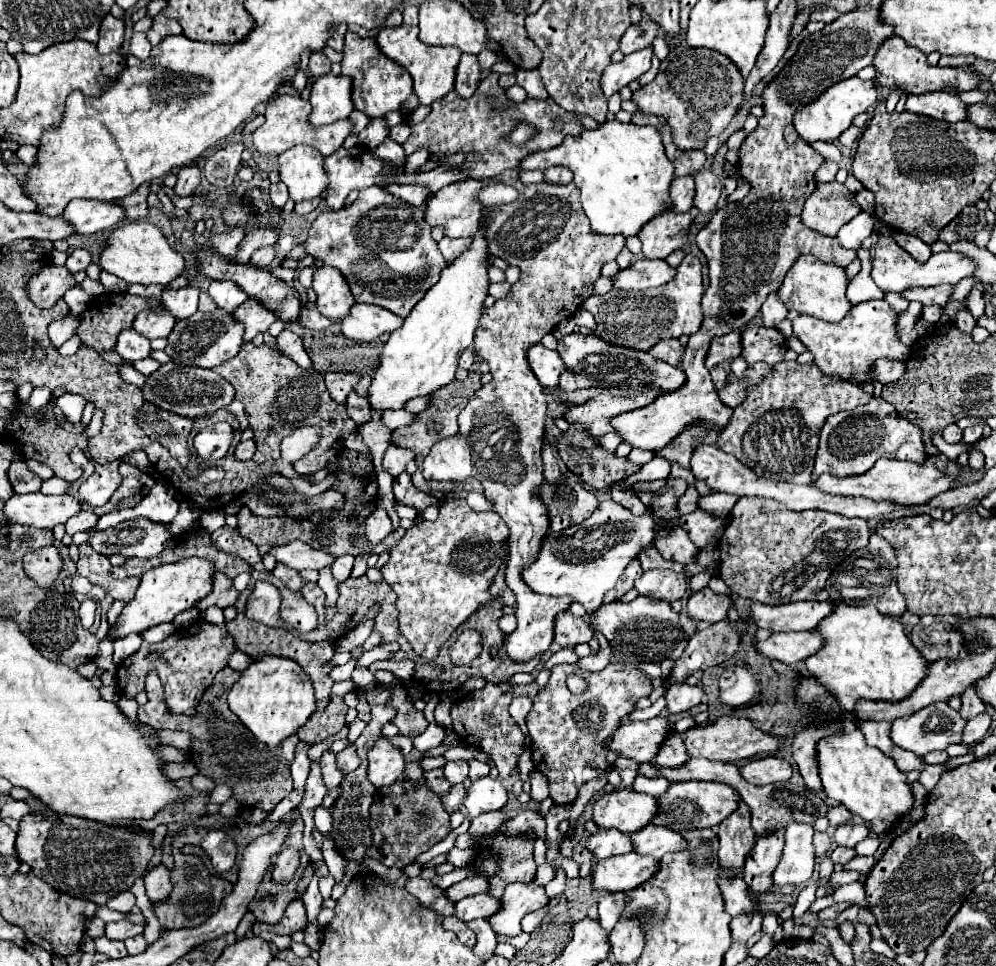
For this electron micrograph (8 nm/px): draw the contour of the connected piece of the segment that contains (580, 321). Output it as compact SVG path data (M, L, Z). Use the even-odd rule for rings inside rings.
M577 310L577 314L575 314L575 324L579 327L589 328L591 330L595 330L597 325L593 315L587 310Z

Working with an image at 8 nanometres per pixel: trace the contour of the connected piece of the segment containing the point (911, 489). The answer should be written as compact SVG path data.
M879 458L871 470L865 474L853 476L853 478L833 478L831 474L823 474L815 486L821 486L821 490L829 494L841 494L841 496L865 496L873 500L881 498L893 498L893 502L905 502L905 504L925 504L929 498L955 488L957 478L949 476L947 472L939 470L933 462L899 462L899 460L889 460L889 458Z

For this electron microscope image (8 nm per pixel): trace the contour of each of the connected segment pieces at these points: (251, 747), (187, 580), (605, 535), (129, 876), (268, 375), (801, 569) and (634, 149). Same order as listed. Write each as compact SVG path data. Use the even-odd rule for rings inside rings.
M225 668L217 674L213 680L213 686L207 690L207 700L197 708L195 716L185 714L171 714L171 712L159 712L159 708L167 708L163 700L163 684L157 676L157 672L149 672L149 702L137 710L137 720L143 724L149 724L159 730L187 730L193 736L191 746L191 760L201 770L201 774L213 778L217 784L227 784L235 798L241 802L241 806L247 808L261 808L265 812L271 812L291 790L293 780L289 766L295 758L295 746L299 742L297 734L291 734L281 742L281 746L263 746L253 738L253 734L241 724L241 720L229 710L227 706L227 694L231 686L239 680L239 672Z
M197 556L183 558L175 564L163 564L151 568L149 572L145 572L135 598L123 608L123 614L117 620L117 628L113 628L117 630L115 638L125 638L127 634L133 632L139 634L151 626L173 622L173 618L179 612L193 608L199 600L203 600L213 590L213 574L215 574L215 564Z
M667 476L665 488L653 492L653 500L647 506L643 516L635 516L615 504L613 500L605 500L585 522L563 530L561 534L549 534L541 546L541 554L529 570L525 570L523 578L527 586L537 594L547 596L573 596L575 602L581 602L589 614L599 610L603 604L603 596L611 590L627 564L639 556L641 550L647 550L655 544L655 522L663 526L679 524L677 500L685 494L687 482Z
M27 814L25 818L21 818L15 850L17 850L17 858L29 864L37 878L45 878L45 882L49 882L55 890L61 890L63 894L85 898L99 906L105 904L109 898L117 896L119 892L129 890L135 878L145 874L145 868L153 856L151 836L145 832L109 828L109 826L101 826L99 822L89 822L83 818L63 816L63 814L51 814L51 816Z
M251 342L243 344L241 354L237 358L221 364L215 368L233 388L237 390L235 400L243 402L245 410L249 412L249 424L253 426L257 452L253 456L255 462L277 460L279 458L279 444L283 436L291 434L297 426L321 426L321 442L315 450L311 450L305 458L297 462L299 474L313 474L323 470L343 448L347 436L355 432L357 424L347 416L345 404L333 402L325 388L325 380L313 368L301 368L279 350L273 350L269 344L253 346Z
M763 497L757 498L739 498L739 502L733 506L731 510L731 524L729 528L725 530L723 538L719 540L719 550L721 550L721 562L719 562L719 576L723 578L723 582L731 588L733 594L737 596L743 596L743 598L751 598L755 602L759 602L757 598L763 598L767 604L787 604L787 602L797 602L797 600L827 600L827 590L825 590L825 580L829 578L829 574L835 570L837 564L841 564L851 552L859 550L859 548L865 548L867 542L869 542L869 536L871 536L871 530L869 530L869 524L867 520L859 520L859 518L841 518L839 514L825 514L821 510L803 510L803 512L789 512L784 510L784 505L778 503L775 500L766 499Z
M609 120L597 130L585 130L581 138L565 138L565 142L553 150L529 154L529 158L519 164L519 170L543 170L551 166L571 168L575 176L573 182L581 190L583 210L591 228L599 234L637 236L641 226L673 206L669 196L669 186L675 178L673 164L665 156L661 136L653 126Z

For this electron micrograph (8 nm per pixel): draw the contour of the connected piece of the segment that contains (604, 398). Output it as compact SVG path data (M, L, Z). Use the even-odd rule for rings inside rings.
M647 390L647 392L637 392L635 396L615 396L615 394L599 394L595 398L591 398L589 402L581 404L581 406L573 406L565 412L565 420L569 424L579 422L587 428L589 434L593 436L605 436L607 432L613 430L611 426L611 418L623 414L623 412L631 412L631 410L639 410L649 406L651 402L655 402L655 398L659 396L659 390Z

